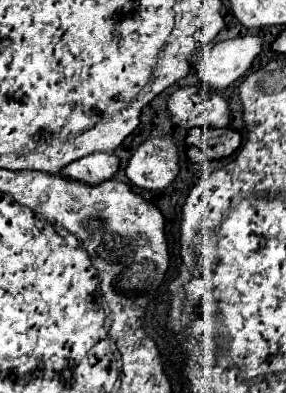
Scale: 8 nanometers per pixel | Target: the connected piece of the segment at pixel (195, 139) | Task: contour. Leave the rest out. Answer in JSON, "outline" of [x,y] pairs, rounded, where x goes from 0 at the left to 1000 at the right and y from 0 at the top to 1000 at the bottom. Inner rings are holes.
{"outline":[[[678,326],[657,336],[657,402],[671,412],[699,412],[713,402],[783,402],[804,397],[846,361],[846,336],[804,326]]]}

